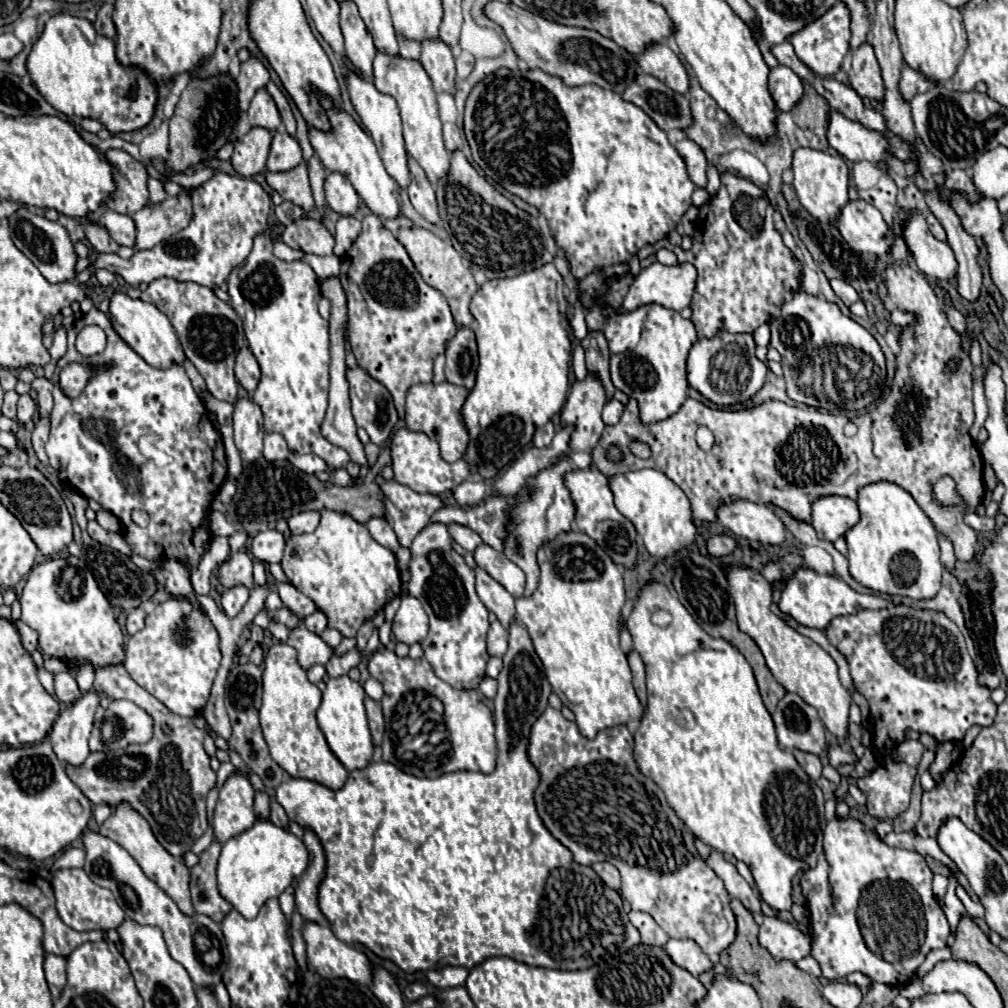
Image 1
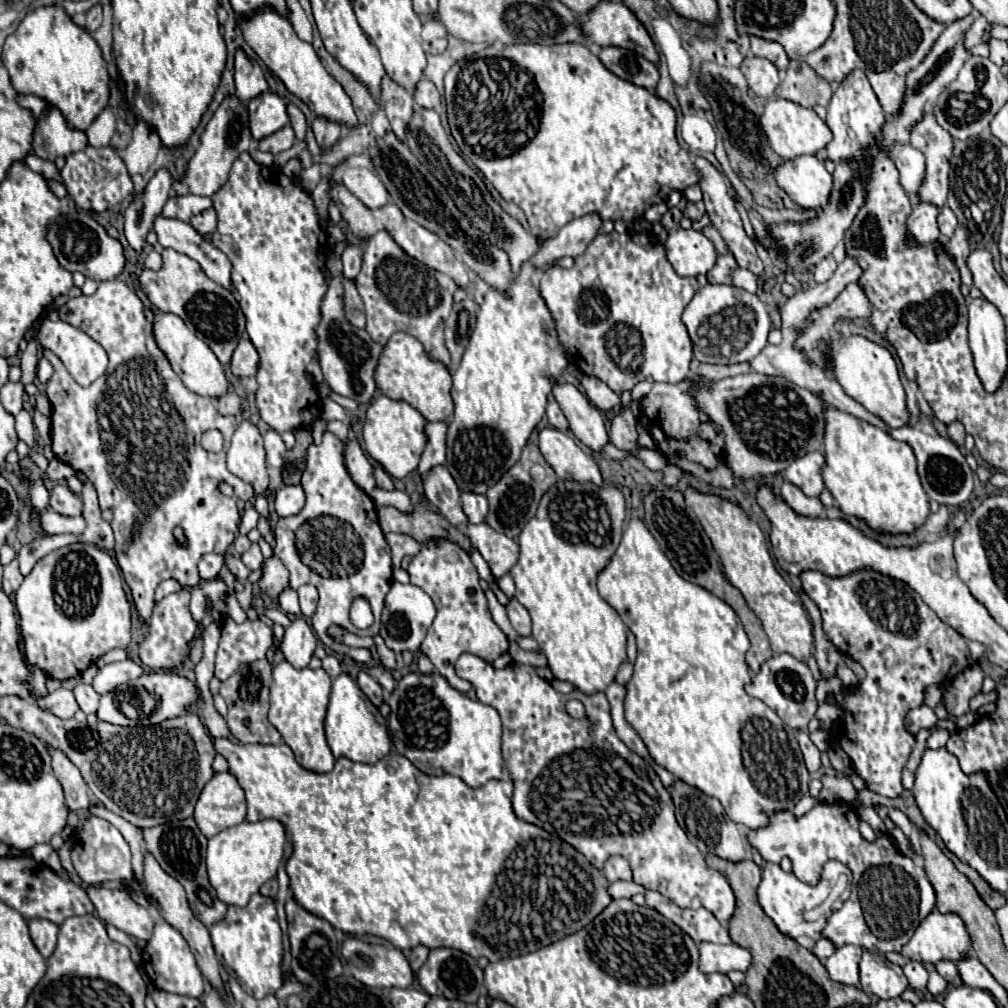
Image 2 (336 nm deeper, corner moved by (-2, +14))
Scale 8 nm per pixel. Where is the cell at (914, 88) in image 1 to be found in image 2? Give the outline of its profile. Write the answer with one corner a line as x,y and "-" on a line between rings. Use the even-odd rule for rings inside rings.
973,10
974,22
970,29
966,29
966,37
964,37
964,45
970,51
974,45
984,43
990,39
990,23
982,17
977,11

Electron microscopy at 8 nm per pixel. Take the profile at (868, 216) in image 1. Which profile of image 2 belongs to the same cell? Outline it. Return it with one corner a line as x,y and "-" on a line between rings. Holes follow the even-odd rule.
802,155
792,161
784,161
774,169
778,185
804,209
822,209
830,201
832,175
814,155

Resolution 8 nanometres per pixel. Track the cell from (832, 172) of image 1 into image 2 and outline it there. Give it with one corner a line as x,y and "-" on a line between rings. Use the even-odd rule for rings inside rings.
774,99
766,105
762,115
762,127
768,135
772,149
786,161
800,155
816,155
818,151
826,149
826,145
832,141
828,125
814,113
814,109
804,109
786,99

